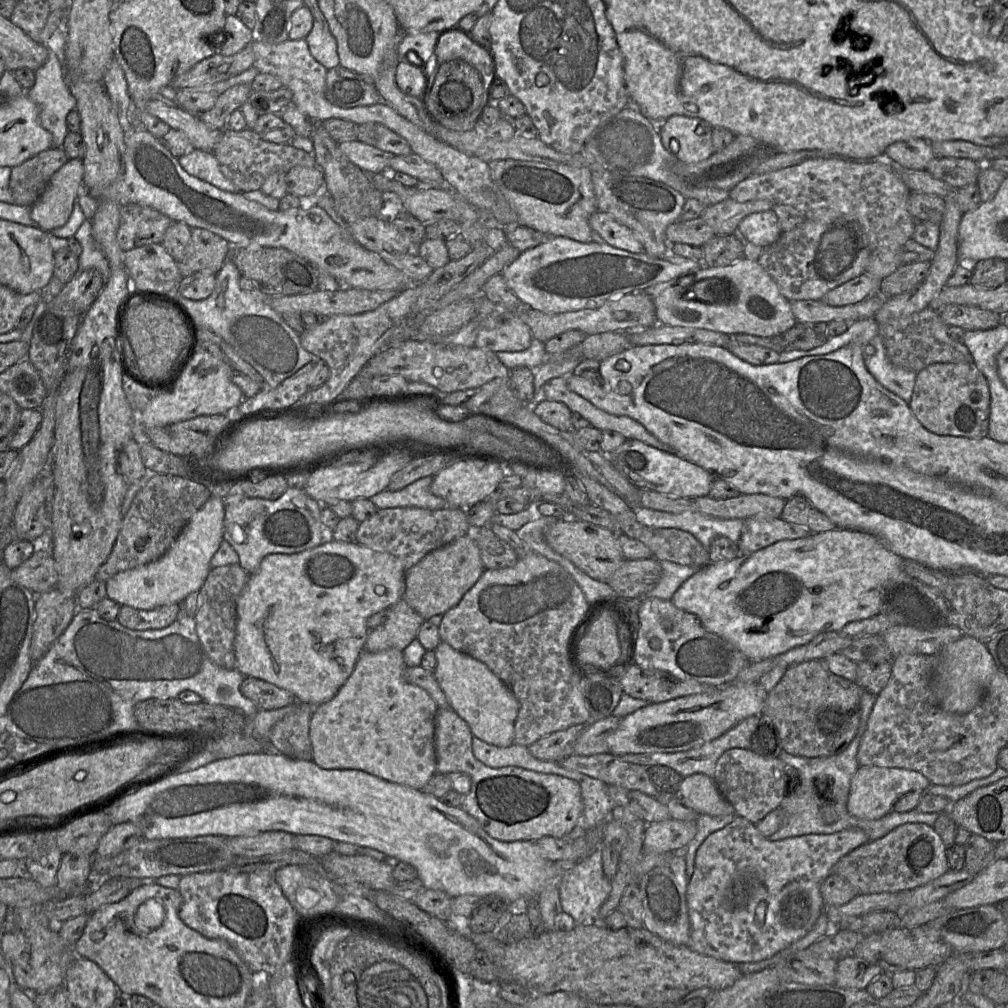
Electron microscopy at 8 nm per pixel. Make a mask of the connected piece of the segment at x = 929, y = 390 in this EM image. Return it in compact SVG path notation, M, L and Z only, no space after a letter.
M974 362L934 363L920 370L908 405L919 422L935 434L972 439L988 436L990 391Z

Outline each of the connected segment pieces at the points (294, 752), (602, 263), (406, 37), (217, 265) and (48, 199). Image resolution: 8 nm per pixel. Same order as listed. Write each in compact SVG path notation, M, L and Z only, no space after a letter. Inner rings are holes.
M296 703L296 710L273 726L270 745L289 758L312 761L309 723L313 711L309 704Z
M552 236L544 243L521 252L502 274L507 286L522 305L544 313L557 314L600 307L626 294L643 293L656 284L694 273L703 262L668 253L662 258L632 253L607 243L581 243Z
M438 32L404 34L398 46L400 61L409 62L419 67L424 76L427 67L433 67L435 79L440 66L435 56L438 36Z
M191 229L192 253L176 261L183 277L199 271L216 275L230 258L231 244L224 238L206 229Z
M69 159L55 172L39 199L29 208L38 228L49 233L69 220L84 180L80 159Z

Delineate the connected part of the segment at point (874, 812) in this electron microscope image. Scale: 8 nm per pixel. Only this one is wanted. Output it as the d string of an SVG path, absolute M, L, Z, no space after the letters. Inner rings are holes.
M859 767L851 779L847 811L859 819L875 820L894 810L895 802L909 792L926 792L932 783L920 772L892 767Z

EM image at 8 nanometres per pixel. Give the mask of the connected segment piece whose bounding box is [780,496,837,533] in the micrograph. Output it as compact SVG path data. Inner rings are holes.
M793 496L786 499L780 518L789 523L802 525L812 533L820 533L837 528L824 513L802 496Z

